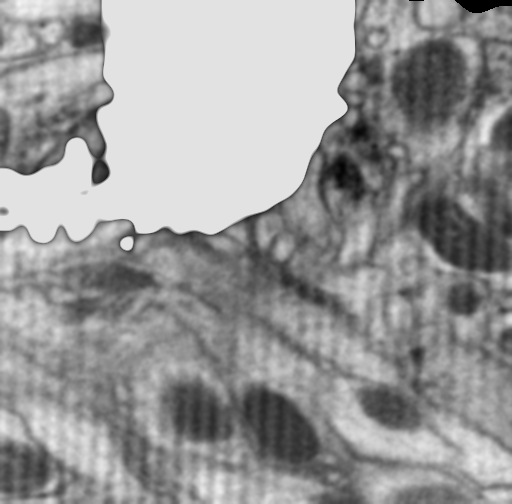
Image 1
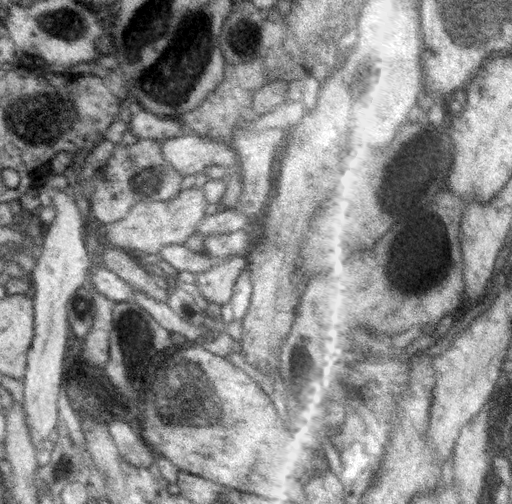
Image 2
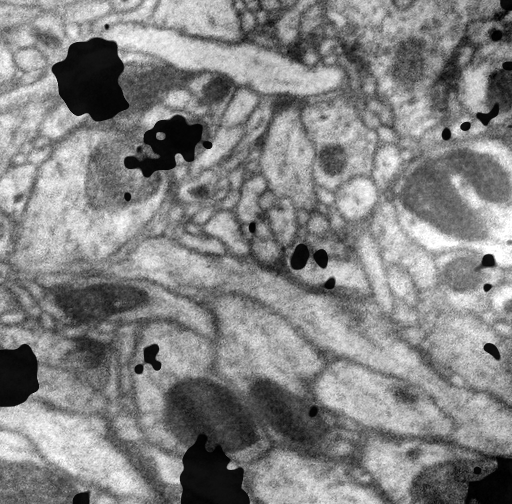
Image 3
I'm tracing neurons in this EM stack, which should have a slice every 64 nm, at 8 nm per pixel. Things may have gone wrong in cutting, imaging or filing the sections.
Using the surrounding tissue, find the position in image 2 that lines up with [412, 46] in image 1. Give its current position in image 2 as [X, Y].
[10, 142]

